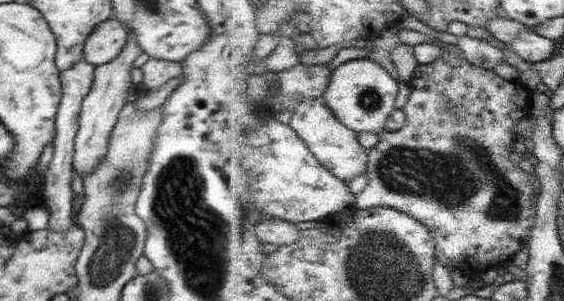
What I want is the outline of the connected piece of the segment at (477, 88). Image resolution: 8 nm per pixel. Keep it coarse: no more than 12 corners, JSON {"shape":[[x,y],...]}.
{"shape":[[444,48],[356,206],[432,229],[472,280],[526,250],[532,92]]}

